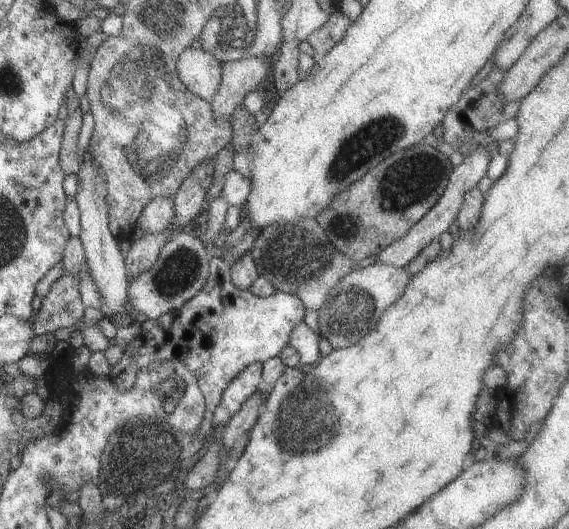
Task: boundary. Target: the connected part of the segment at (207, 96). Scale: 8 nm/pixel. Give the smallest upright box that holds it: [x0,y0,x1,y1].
[177,46,223,103]

